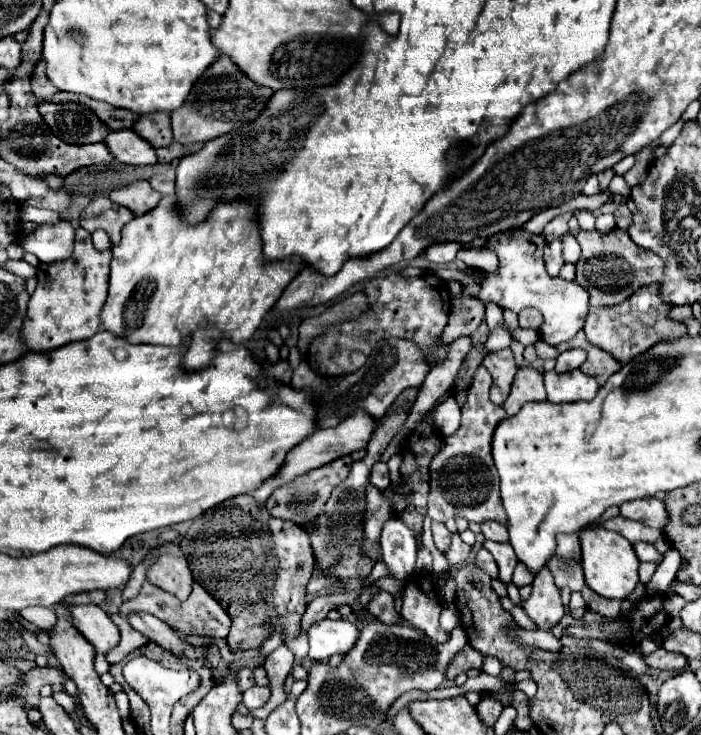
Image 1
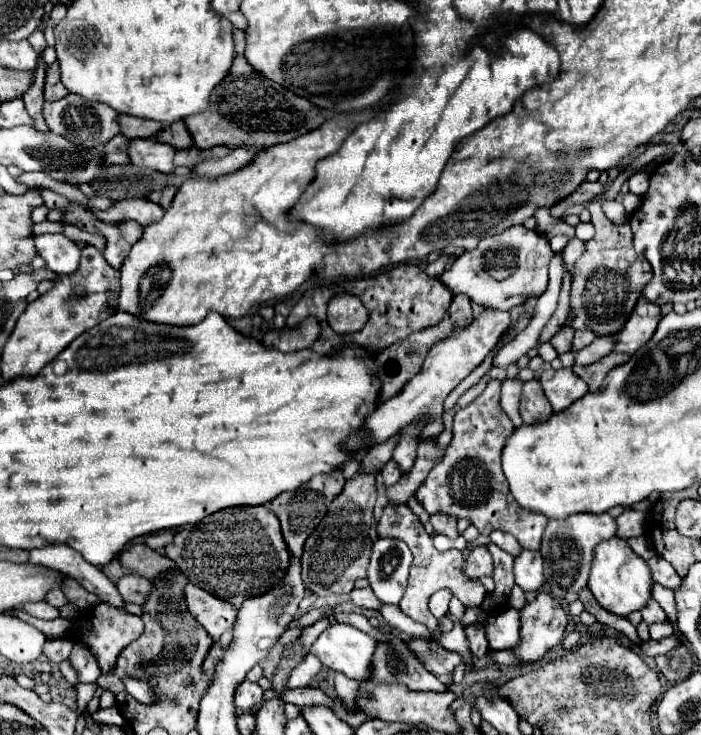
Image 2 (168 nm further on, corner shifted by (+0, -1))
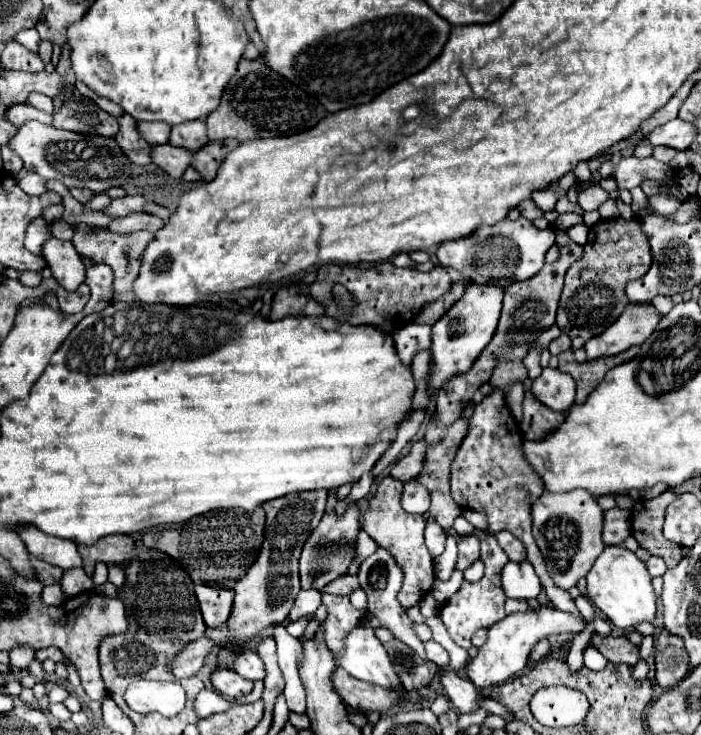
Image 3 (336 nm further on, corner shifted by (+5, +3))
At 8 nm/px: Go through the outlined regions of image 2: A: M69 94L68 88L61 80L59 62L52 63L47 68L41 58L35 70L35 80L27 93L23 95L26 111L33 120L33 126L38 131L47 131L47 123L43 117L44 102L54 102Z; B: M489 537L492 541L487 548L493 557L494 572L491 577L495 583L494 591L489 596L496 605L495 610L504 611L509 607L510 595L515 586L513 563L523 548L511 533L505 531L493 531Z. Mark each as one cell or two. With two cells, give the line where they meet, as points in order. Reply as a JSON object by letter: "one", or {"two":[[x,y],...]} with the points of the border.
{"A":{"two":[[46,68],[44,70],[43,86],[43,98],[45,101]]},"B":{"two":[[491,543],[493,542],[514,557]]}}

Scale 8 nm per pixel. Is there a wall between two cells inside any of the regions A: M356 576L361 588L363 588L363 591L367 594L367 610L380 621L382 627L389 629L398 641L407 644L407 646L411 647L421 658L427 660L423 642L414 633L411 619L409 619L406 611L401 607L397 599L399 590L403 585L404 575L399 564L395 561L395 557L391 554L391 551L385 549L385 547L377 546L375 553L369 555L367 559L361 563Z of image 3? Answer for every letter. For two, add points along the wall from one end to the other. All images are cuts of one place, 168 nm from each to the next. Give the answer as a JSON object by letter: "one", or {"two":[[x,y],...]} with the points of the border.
{"A":"one"}

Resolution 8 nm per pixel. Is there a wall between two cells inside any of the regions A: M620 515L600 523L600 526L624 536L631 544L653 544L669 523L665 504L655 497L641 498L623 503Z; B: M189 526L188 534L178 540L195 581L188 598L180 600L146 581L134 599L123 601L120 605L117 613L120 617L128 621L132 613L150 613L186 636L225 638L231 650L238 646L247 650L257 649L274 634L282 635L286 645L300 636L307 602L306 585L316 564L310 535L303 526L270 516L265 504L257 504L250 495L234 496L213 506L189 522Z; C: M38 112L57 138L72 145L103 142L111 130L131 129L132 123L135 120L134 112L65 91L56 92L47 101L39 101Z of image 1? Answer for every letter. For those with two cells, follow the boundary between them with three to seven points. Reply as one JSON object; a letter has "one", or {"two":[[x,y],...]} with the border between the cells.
{"A":{"two":[[620,515],[640,521],[661,532]]},"B":{"two":[[195,583],[199,583],[217,601],[230,618],[230,626],[226,638]]},"C":{"two":[[48,100],[53,102],[73,101],[80,103],[86,106],[111,129]]}}

